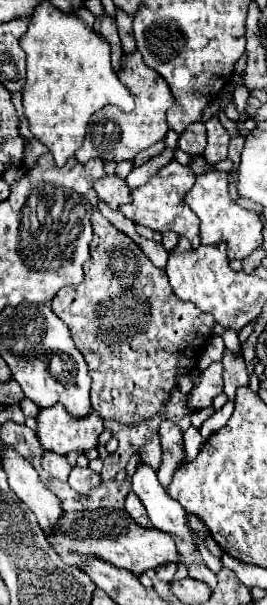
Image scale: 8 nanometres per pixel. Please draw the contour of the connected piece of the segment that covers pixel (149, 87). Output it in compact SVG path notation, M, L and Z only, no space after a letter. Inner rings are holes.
M139 51L125 55L119 79L131 91L131 95L135 99L135 109L131 113L123 113L115 105L107 105L103 109L99 109L89 121L83 147L75 153L79 163L87 163L93 157L99 157L103 161L115 161L115 163L133 161L139 151L143 151L143 149L151 147L153 143L163 141L167 137L169 125L167 125L165 113L173 105L175 97L171 95L165 79L157 71L151 71L151 67L147 67L143 63L143 57L139 55Z

